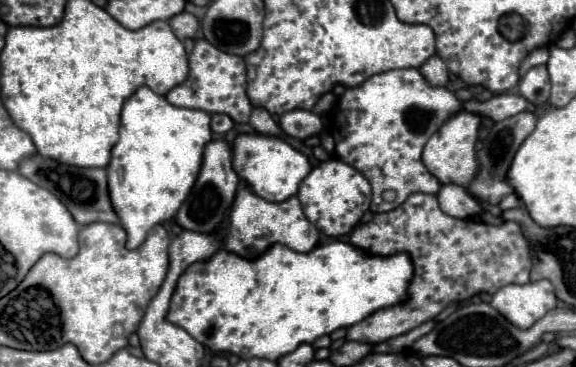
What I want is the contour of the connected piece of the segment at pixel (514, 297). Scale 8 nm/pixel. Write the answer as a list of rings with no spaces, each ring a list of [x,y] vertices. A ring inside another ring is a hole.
[[[543,279],[527,285],[505,285],[493,295],[491,305],[515,327],[527,329],[557,307],[557,297],[553,285]]]

